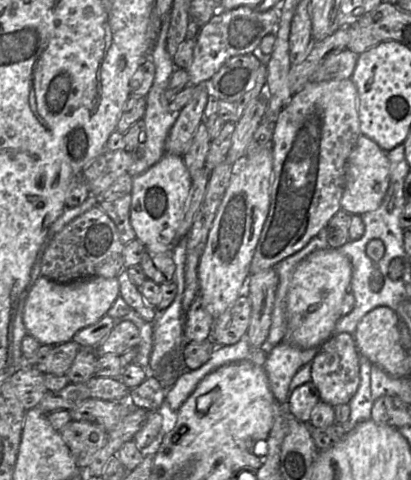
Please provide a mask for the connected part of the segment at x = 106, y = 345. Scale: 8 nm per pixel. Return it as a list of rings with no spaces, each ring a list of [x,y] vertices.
[[[131,321],[117,322],[109,335],[94,348],[97,355],[122,355],[140,342],[139,329]]]

